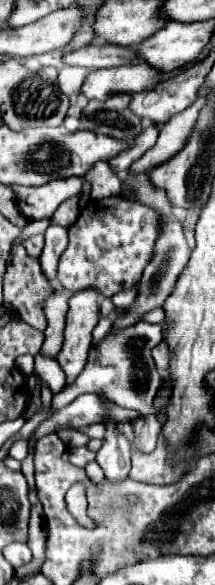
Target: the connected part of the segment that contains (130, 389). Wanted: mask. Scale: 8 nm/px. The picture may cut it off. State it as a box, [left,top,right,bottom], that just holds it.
[51,322,163,452]

